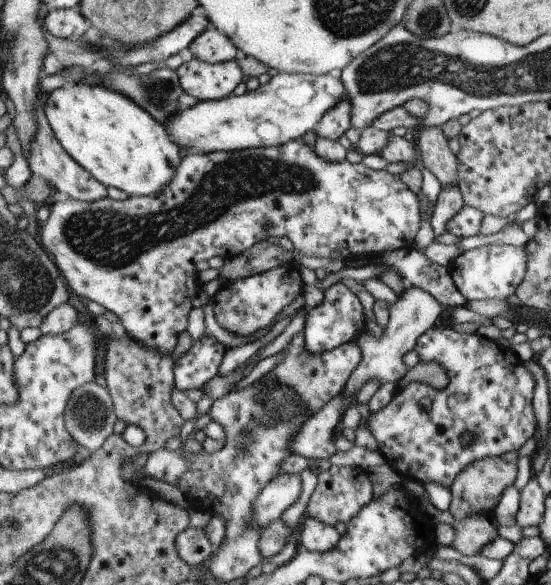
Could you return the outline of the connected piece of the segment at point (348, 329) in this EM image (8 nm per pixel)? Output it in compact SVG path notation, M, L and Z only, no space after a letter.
M340 281L335 282L324 290L320 305L307 309L303 331L308 349L314 353L332 353L341 345L357 340L365 331L365 308L361 298Z

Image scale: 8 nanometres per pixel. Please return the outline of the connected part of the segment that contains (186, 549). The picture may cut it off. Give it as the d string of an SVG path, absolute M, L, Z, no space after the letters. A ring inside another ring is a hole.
M186 528L177 538L178 553L191 566L208 564L216 547L209 542L204 529Z

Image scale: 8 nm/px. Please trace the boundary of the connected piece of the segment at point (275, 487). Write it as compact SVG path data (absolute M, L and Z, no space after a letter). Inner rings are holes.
M283 473L274 479L269 487L265 487L254 507L254 521L262 530L281 514L299 502L303 494L301 474Z

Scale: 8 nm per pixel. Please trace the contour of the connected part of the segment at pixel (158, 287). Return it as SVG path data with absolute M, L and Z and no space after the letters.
M295 139L290 143L278 147L250 148L243 151L221 151L213 154L187 154L182 163L177 167L171 182L162 193L158 195L141 195L138 197L128 197L124 200L115 200L106 196L98 201L87 202L71 198L56 197L51 206L51 214L46 223L39 229L38 238L50 256L62 269L66 282L70 288L83 298L95 301L105 309L115 313L124 324L128 335L140 340L148 347L157 349L162 355L171 355L179 342L179 334L188 330L188 320L193 307L193 296L201 289L199 270L197 262L211 260L215 256L223 259L235 257L242 252L253 248L258 242L267 240L271 236L286 236L295 250L305 256L339 258L345 260L350 255L379 256L384 252L412 248L416 242L422 225L421 208L419 208L419 198L413 190L403 182L403 178L398 174L391 174L385 169L373 170L362 163L353 163L349 160L341 162L331 162L322 159L313 147L305 144L302 139Z

